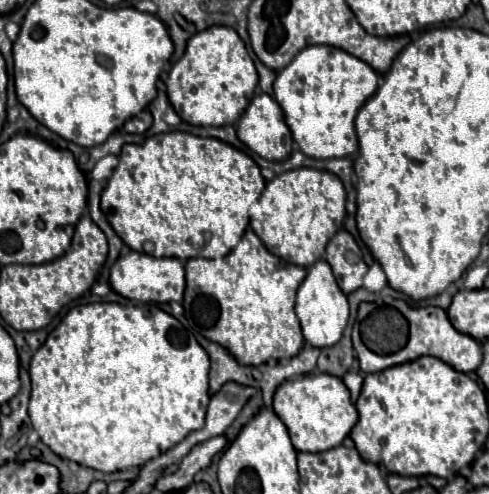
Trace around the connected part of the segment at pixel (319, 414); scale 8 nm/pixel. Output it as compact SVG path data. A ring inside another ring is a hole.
M323 372L283 382L275 392L273 410L285 422L291 442L299 452L315 454L337 448L357 422L357 410L343 380Z

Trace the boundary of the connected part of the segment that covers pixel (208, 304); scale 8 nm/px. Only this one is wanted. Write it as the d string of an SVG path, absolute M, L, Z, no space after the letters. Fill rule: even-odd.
M249 228L225 258L185 262L185 318L191 330L227 348L243 366L259 366L269 358L293 358L305 342L295 316L295 292L305 276L305 268L273 256Z

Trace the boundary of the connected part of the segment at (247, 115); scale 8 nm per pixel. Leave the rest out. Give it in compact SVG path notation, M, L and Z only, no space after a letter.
M257 94L237 124L239 140L265 160L287 160L293 150L291 132L279 104L269 94Z

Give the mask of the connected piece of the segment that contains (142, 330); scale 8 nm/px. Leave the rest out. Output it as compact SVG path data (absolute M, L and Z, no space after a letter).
M97 302L73 308L47 336L31 360L29 416L39 438L61 458L99 472L117 472L145 462L179 444L205 422L210 359L181 322L157 306Z

